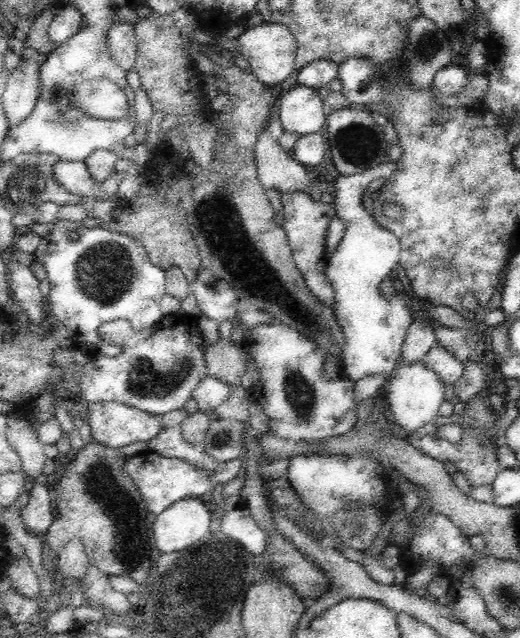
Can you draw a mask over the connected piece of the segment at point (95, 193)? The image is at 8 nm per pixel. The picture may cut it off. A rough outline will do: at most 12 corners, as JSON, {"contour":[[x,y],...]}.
{"contour":[[84,161],[51,165],[57,182],[70,193],[106,199],[102,183]]}

